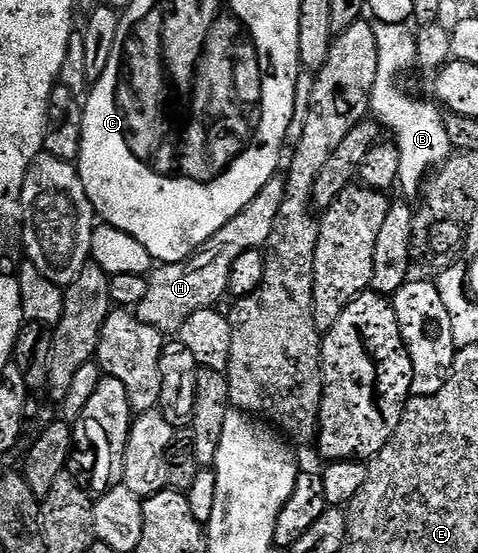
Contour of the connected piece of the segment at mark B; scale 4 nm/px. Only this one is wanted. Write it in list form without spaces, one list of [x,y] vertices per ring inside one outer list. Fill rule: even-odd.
[[[392,24],[390,28],[385,28],[385,38],[377,38],[377,78],[371,92],[370,113],[395,136],[393,138],[400,154],[398,187],[405,192],[418,193],[425,177],[446,161],[453,154],[453,149],[444,115],[438,105],[431,100],[427,102],[415,98],[397,86],[399,74],[411,68],[409,58],[416,58],[415,40],[409,40],[410,37],[401,30],[401,24]]]

